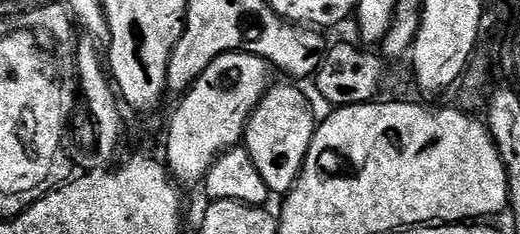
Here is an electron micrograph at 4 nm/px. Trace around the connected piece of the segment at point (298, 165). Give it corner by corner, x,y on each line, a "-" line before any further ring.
279,83
272,84
259,106
247,119
242,144
253,159
253,167
261,171
261,179
265,179
265,187
269,187
272,194
285,195
295,186
303,169
309,143
315,134
316,124
317,117
314,117
304,93
291,85

